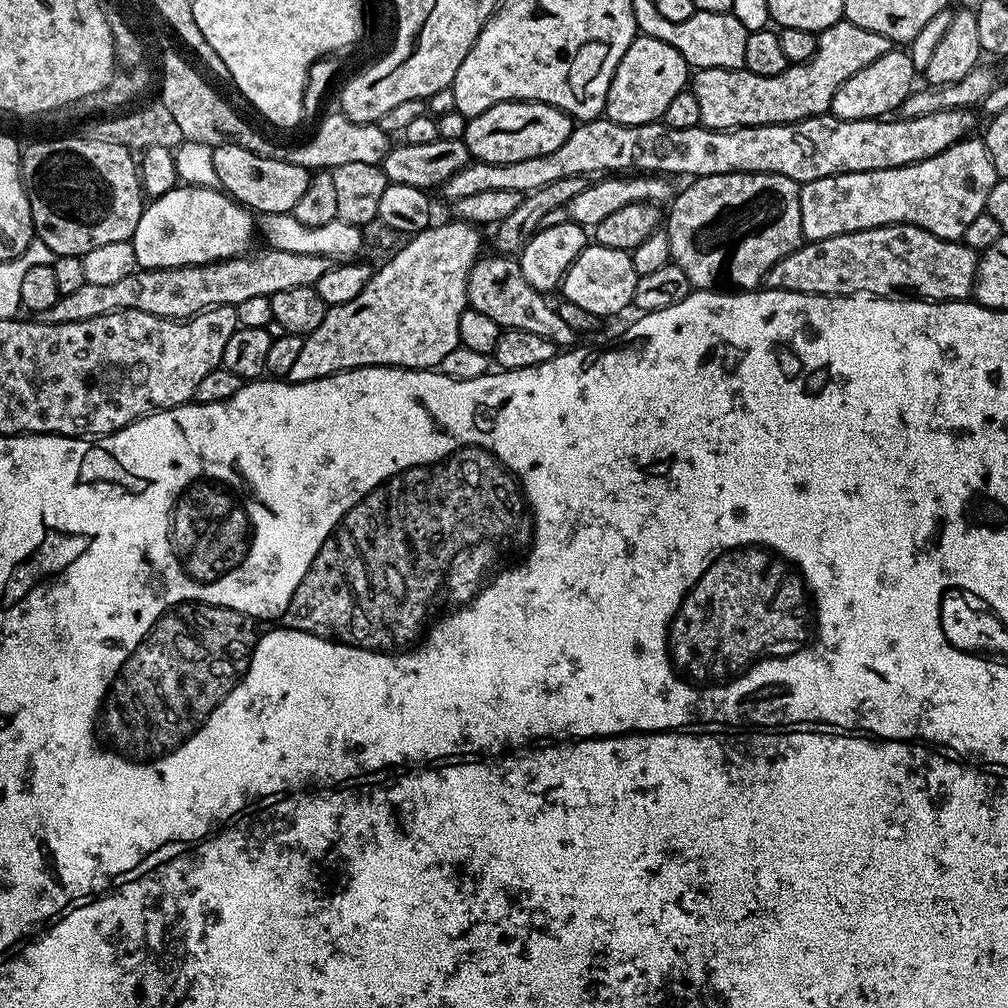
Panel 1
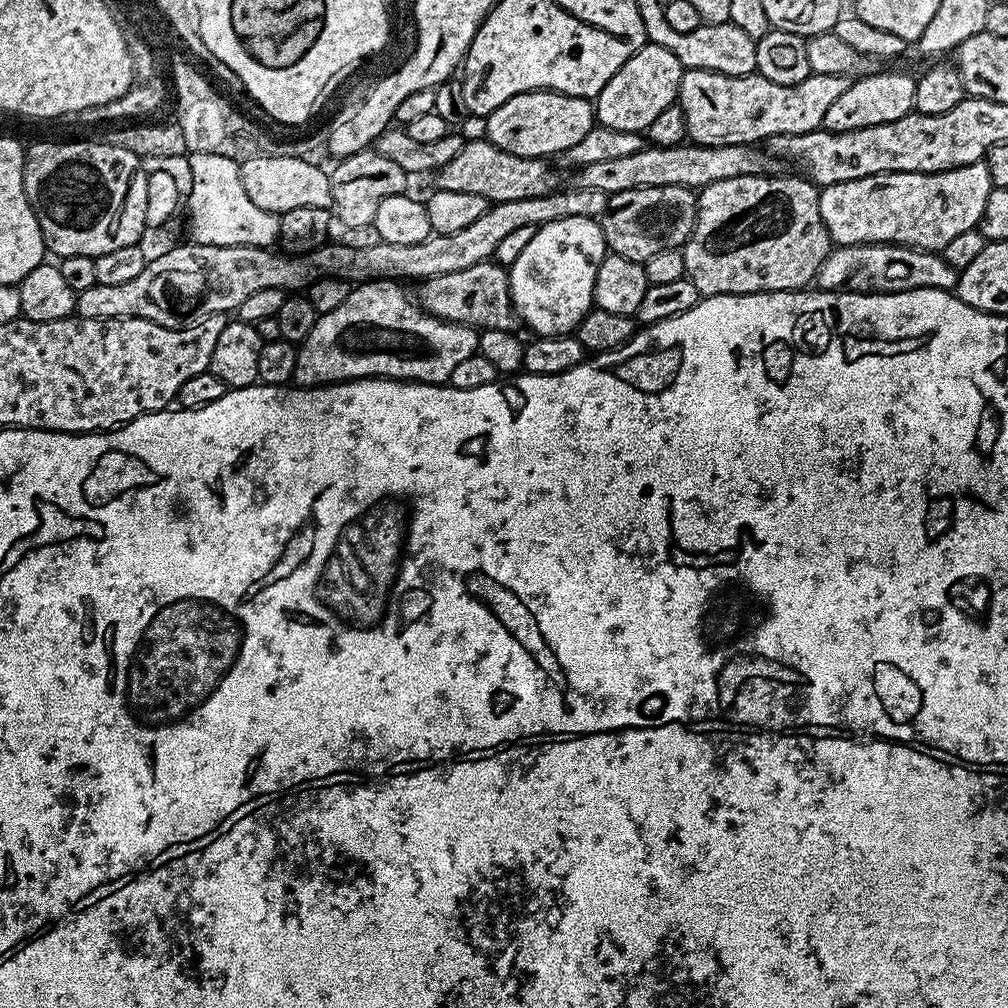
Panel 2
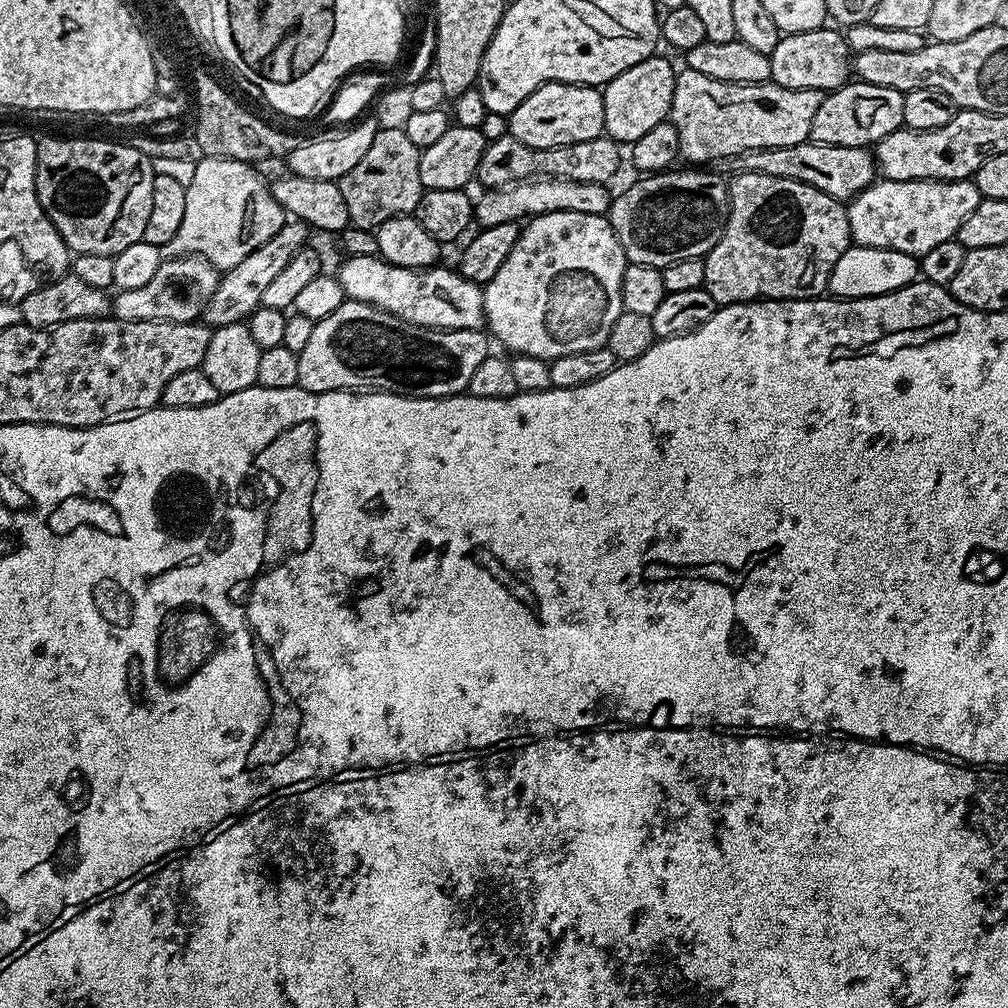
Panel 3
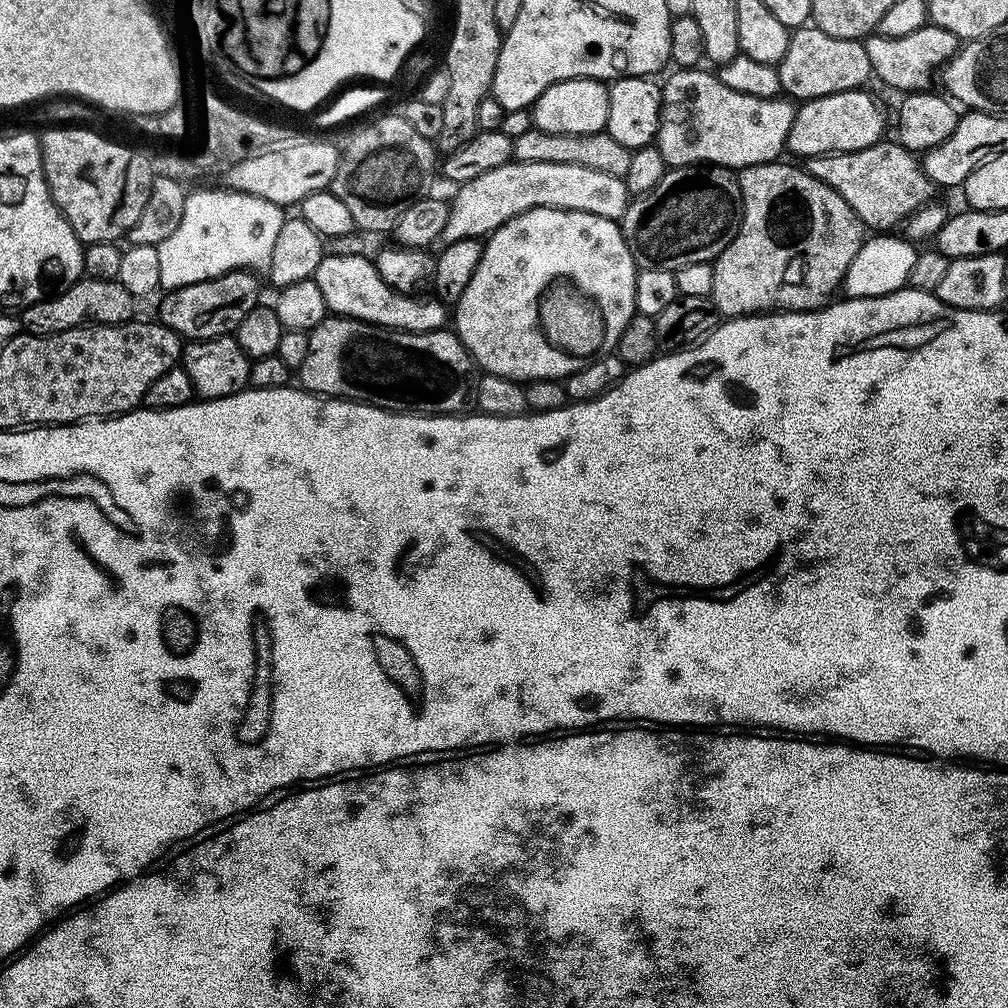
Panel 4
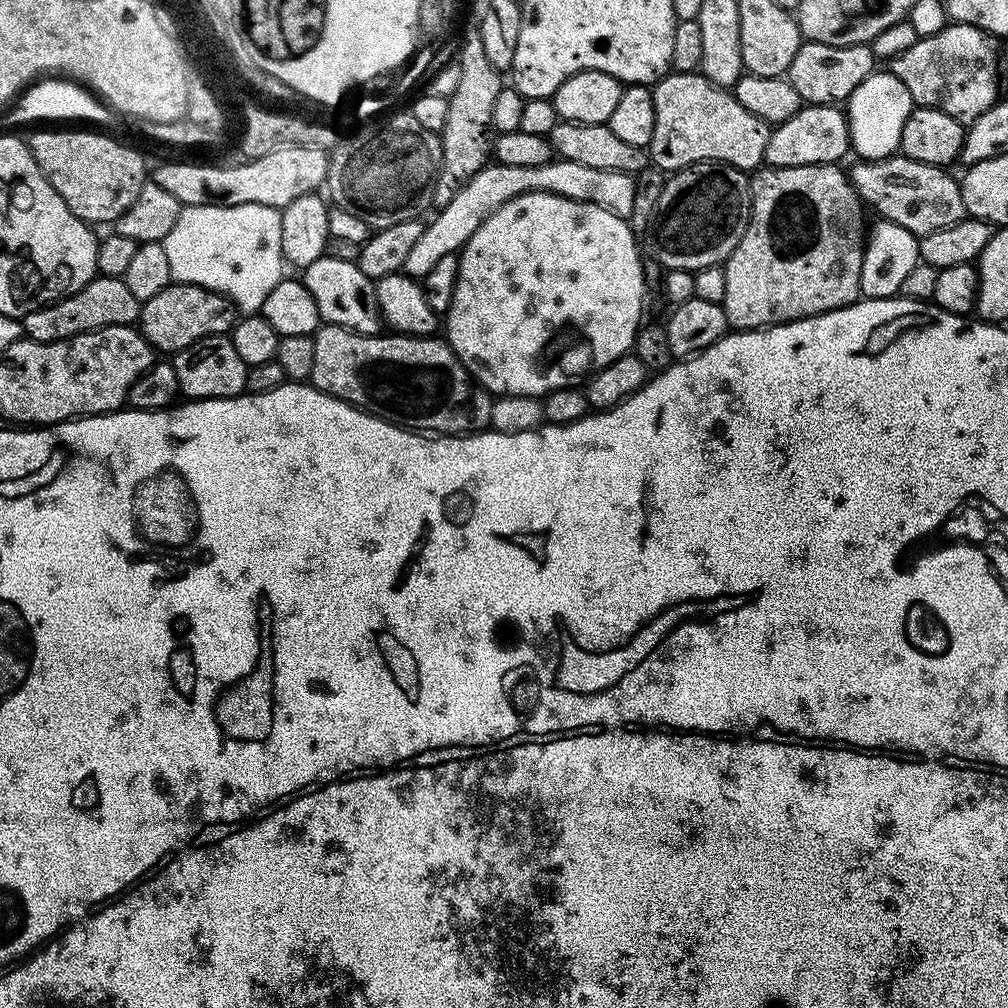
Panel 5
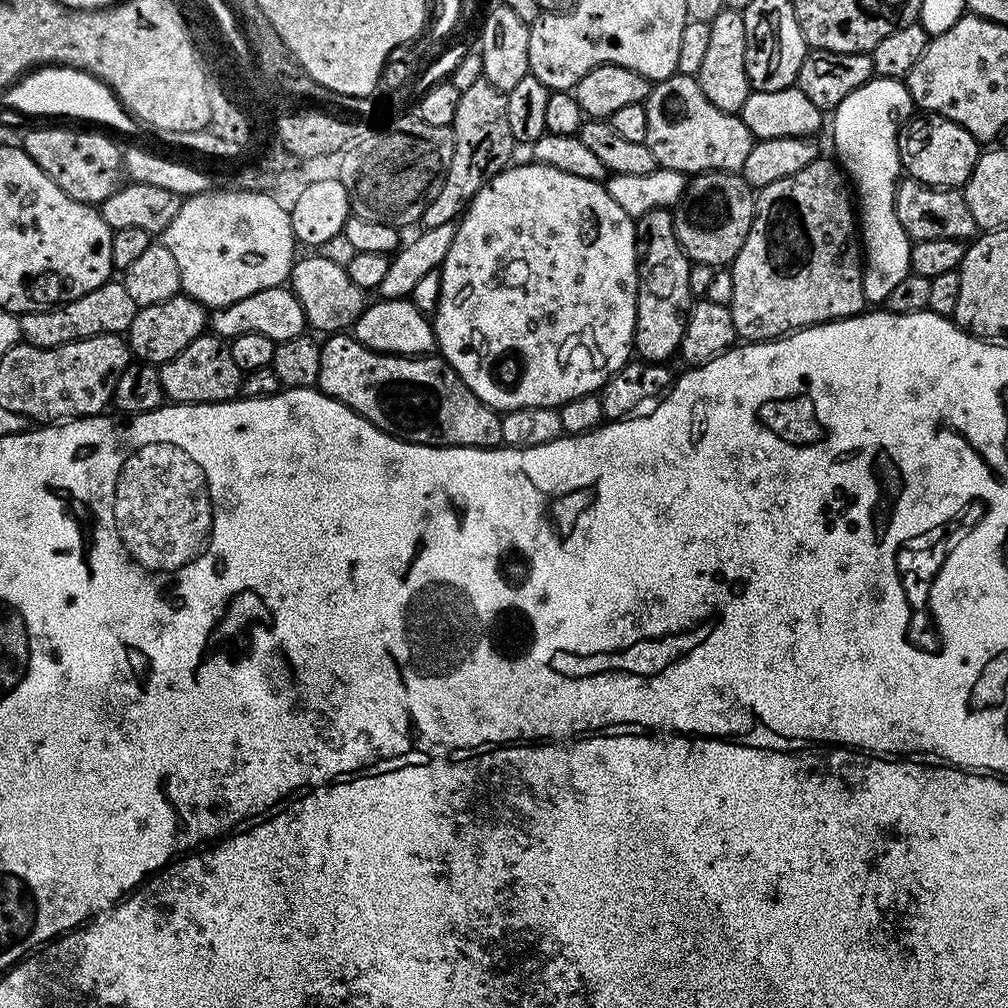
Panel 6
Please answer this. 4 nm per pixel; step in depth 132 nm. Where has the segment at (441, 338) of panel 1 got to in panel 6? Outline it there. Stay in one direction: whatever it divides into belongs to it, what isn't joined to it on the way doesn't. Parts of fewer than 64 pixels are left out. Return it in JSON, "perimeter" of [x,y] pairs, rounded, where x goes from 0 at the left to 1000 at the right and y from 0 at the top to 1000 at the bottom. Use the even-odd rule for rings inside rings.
{"perimeter":[[[338,327],[324,334],[325,338],[317,341],[317,358],[315,359],[315,375],[313,384],[321,392],[327,394],[328,397],[334,397],[337,401],[341,401],[349,409],[353,409],[359,415],[363,415],[367,420],[388,433],[394,433],[396,437],[405,437],[408,440],[426,440],[432,444],[494,444],[500,440],[498,435],[498,419],[496,418],[497,410],[493,406],[486,404],[482,399],[475,397],[466,386],[462,383],[462,379],[458,379],[458,375],[454,375],[454,371],[445,361],[442,360],[439,353],[436,351],[426,351],[424,353],[387,353],[384,349],[372,349],[363,343],[359,343],[359,339],[355,339],[352,333],[344,328]]]}

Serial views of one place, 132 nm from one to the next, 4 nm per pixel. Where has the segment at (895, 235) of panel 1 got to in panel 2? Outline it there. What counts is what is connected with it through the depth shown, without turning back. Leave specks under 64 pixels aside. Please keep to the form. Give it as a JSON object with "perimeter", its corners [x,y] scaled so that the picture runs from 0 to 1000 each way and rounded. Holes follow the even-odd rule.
{"perimeter":[[[839,242],[826,245],[815,260],[808,279],[813,288],[844,287],[847,290],[876,292],[879,290],[898,290],[908,286],[947,287],[950,268],[937,258],[933,250],[915,250],[911,246],[899,246],[895,242]]]}

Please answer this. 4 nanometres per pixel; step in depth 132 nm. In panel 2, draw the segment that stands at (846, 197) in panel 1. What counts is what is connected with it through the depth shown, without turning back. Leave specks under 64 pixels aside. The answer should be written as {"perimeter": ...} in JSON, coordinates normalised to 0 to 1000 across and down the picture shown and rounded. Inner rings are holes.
{"perimeter":[[[979,162],[959,163],[946,169],[938,171],[880,171],[879,173],[867,173],[859,177],[851,177],[847,181],[831,181],[813,187],[813,199],[812,208],[815,212],[815,220],[823,232],[826,243],[836,244],[839,242],[895,242],[899,246],[911,246],[915,250],[933,250],[954,228],[962,228],[969,225],[974,216],[974,208],[978,208],[978,196],[984,191],[986,184],[984,174],[980,171]]]}

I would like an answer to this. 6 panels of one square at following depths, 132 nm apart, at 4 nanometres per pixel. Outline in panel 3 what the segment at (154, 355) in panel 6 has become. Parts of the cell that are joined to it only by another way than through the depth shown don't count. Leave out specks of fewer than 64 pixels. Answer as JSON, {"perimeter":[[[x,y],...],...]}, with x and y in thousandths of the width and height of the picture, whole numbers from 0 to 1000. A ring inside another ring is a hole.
{"perimeter":[[[295,218],[283,219],[270,236],[248,252],[244,252],[240,260],[236,260],[219,273],[218,282],[212,288],[212,292],[208,292],[208,296],[202,301],[201,320],[212,326],[245,318],[253,306],[259,305],[260,292],[268,284],[270,277],[284,266],[292,252],[301,249],[309,232],[305,222]]]}

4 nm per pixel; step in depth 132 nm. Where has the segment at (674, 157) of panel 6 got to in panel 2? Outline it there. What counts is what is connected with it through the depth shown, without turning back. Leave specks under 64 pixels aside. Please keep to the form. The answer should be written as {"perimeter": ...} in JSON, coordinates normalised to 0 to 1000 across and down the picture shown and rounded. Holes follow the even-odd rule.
{"perimeter":[[[685,67],[675,79],[673,102],[681,113],[681,129],[686,142],[750,145],[766,135],[795,135],[811,130],[817,122],[819,109],[823,109],[823,104],[835,94],[838,85],[838,76],[831,73],[807,73],[788,85],[772,85],[772,81],[764,81],[753,73],[721,75]]]}

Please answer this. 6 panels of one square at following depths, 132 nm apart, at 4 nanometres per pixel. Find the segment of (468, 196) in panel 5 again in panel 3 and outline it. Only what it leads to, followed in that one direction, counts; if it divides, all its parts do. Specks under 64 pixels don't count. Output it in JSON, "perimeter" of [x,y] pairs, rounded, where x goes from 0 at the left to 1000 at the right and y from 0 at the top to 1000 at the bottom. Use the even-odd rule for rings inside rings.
{"perimeter":[[[551,175],[515,179],[513,183],[506,183],[503,187],[477,189],[476,198],[474,194],[470,202],[470,218],[476,226],[485,226],[498,220],[516,220],[521,216],[537,214],[539,210],[576,210],[598,214],[607,205],[608,195],[603,194],[603,188],[598,183],[554,179]]]}

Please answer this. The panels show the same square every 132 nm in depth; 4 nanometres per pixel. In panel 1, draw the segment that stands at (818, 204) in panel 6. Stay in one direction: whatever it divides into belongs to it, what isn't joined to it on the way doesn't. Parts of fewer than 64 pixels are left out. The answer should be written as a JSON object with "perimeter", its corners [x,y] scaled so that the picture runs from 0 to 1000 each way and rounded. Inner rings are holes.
{"perimeter":[[[725,171],[724,173],[691,175],[684,183],[687,183],[684,187],[679,187],[676,190],[674,188],[674,189],[670,191],[669,197],[662,207],[664,210],[661,210],[661,229],[665,236],[667,258],[673,264],[677,264],[677,268],[681,268],[681,276],[685,276],[685,280],[691,287],[705,287],[707,283],[709,283],[706,281],[708,281],[713,274],[719,274],[724,281],[730,282],[726,284],[734,288],[753,287],[758,281],[759,272],[768,264],[768,260],[780,256],[780,252],[784,252],[790,246],[794,245],[798,238],[798,233],[796,232],[796,212],[794,211],[794,183],[791,182],[791,180],[780,177],[779,175],[773,175],[767,171]]]}

